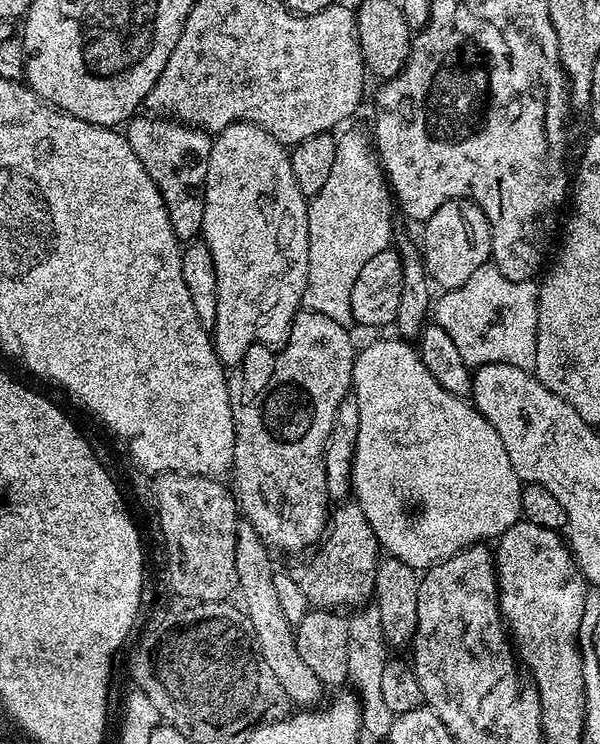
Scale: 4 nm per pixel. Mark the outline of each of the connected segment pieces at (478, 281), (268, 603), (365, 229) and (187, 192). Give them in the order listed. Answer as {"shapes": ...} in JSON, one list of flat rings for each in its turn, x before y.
{"shapes":[[[483,264,462,286,447,289,435,301,435,323,450,334,458,354,470,366,508,363,510,366,535,369,536,331,538,330,538,288,532,280,514,282,497,270,495,264]],[[242,522,236,527,236,545,234,546,234,566,236,567,236,586,241,596,244,613,250,618,250,626,254,626,254,638,258,638,258,650,262,650,262,658,266,658,266,666,278,678,281,693,289,696,300,710,308,710,319,705,326,692,326,685,320,681,318,674,302,662,302,656,296,649,294,625,282,614,282,605,278,603,278,593,274,590,276,572,272,568,272,556,263,536,259,536,254,526]],[[360,128,343,132,336,136,334,166,326,186,308,200,308,285,302,304,307,311,326,314,351,329,354,282,358,282,362,266,393,243,394,196,369,135,367,138]],[[137,114,127,121,128,141,134,154,138,154,138,162,142,162,154,186,158,186,162,194,170,218,170,226,177,240,191,242,204,231,202,218,206,210,204,201,206,170,213,137,203,128,197,128,176,118,161,118,156,114,144,115]]]}

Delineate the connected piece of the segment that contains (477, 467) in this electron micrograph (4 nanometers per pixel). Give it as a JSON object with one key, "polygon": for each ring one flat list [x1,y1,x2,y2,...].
{"polygon":[[403,338,396,340,376,340,373,344,361,347,356,354,354,370,352,371,352,388,358,398,358,442,354,446,354,458,352,459,352,489,355,503,366,514,366,522,374,530,380,547,388,556,398,558,406,562,406,566,417,570,427,570,432,565,458,554,462,549,472,544,491,541,498,538,510,526,517,524,522,519,520,510,520,489,522,481,515,473,511,465,510,457,502,444,502,438,498,432,465,397,450,394,450,390,442,390,438,378,426,370,419,351,409,341]]}

